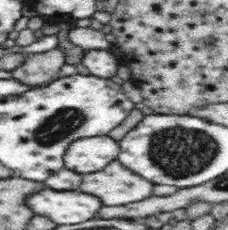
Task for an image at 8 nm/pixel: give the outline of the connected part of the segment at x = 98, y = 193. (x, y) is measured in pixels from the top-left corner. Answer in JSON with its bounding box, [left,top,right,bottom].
[80,161,153,205]

